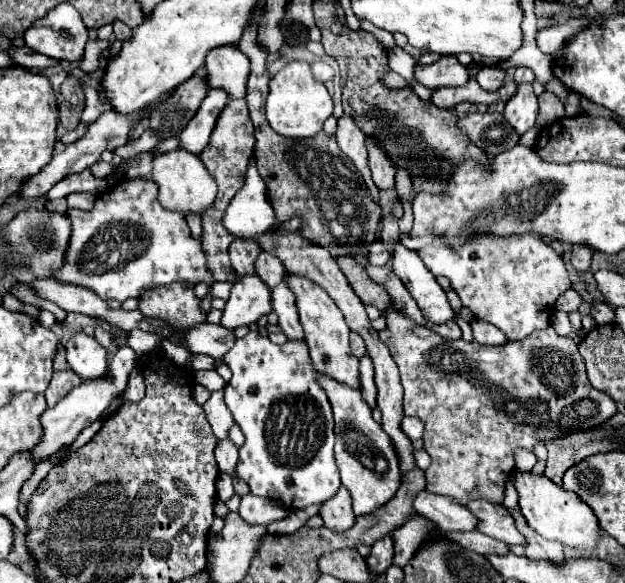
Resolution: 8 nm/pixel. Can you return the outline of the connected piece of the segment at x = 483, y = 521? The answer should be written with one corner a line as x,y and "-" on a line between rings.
478,499
472,503
466,503
466,507
478,519
476,531
480,531
488,537
500,539
504,543
510,543
510,545
522,545
524,543
524,537
516,531
514,519
510,517
510,513
504,505
492,505
488,501

